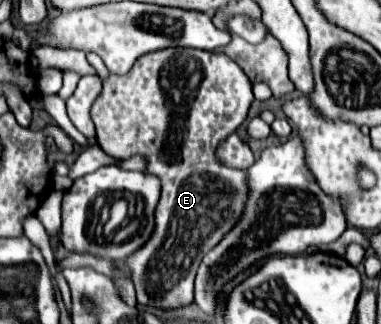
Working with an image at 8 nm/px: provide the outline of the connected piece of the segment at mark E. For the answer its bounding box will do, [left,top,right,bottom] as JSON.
[90,48,252,308]

